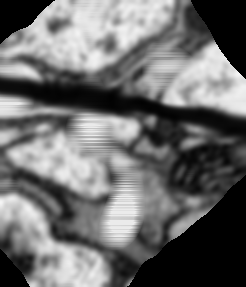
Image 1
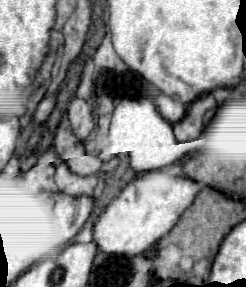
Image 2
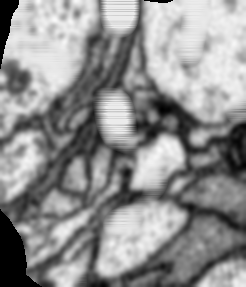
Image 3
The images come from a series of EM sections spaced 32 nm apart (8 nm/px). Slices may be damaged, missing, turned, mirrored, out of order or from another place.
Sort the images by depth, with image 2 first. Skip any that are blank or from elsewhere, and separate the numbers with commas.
2, 3, 1

